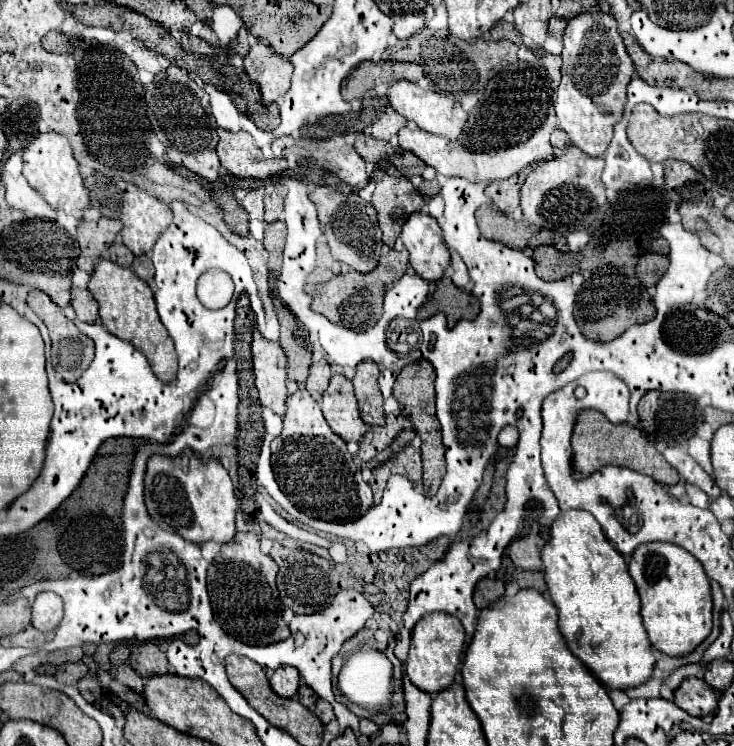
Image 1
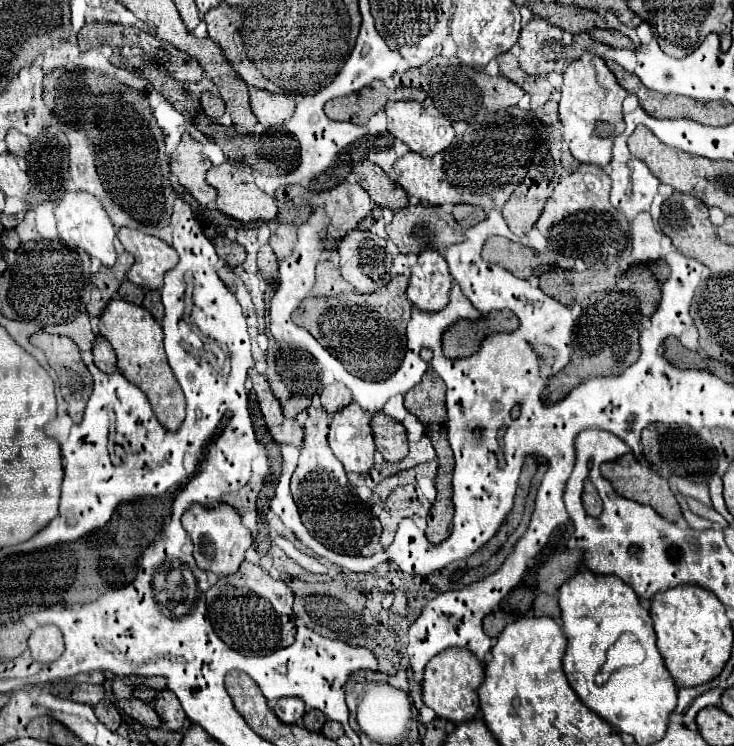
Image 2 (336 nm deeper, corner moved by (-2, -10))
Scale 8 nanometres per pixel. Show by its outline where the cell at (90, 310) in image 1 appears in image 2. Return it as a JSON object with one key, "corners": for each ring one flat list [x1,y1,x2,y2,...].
{"corners":[[98,337,92,345,92,353,94,353,94,365,106,373,114,371,116,369,116,353,112,349,112,345,104,339,104,337]]}

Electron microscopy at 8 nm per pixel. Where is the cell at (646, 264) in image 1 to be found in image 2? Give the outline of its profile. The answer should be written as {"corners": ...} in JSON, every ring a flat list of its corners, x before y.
{"corners":[[644,265,632,267,628,271,628,279,632,283,632,291,640,299,642,315,652,315,658,307,658,301,660,301,660,281]]}

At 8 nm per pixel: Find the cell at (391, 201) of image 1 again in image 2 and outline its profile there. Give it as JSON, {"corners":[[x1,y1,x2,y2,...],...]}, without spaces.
{"corners":[[410,205,394,215,392,223,386,225,386,233,396,243,400,253,420,253,426,247,440,251,460,241,460,233,454,229,454,225,456,225,454,217,438,205]]}

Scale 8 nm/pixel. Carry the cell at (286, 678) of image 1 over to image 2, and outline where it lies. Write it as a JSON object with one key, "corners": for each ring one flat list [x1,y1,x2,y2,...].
{"corners":[[282,697,276,705,274,705,274,713,278,715,280,721,284,723,298,723,304,715,304,703,298,697]]}

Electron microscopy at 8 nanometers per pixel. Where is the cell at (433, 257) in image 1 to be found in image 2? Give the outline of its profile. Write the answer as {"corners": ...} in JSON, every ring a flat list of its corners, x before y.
{"corners":[[426,249,418,255,418,263,412,267,406,295,422,311,440,311,448,305,450,285,446,259,438,251]]}

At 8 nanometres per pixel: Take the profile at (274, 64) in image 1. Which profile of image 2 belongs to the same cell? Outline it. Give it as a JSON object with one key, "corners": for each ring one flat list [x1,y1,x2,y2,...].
{"corners":[[250,87,250,105,252,105,252,113,258,117,262,127,274,127,274,125,282,125,292,117,296,99,294,95,270,93]]}

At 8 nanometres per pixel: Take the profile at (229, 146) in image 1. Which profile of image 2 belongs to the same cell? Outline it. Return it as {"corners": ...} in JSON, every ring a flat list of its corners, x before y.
{"corners":[[224,161,222,165,216,165,208,171,208,177,206,181,218,191,218,197,216,197,216,207,242,221,242,223,250,223,250,221,268,221,268,219,274,219,274,215,278,213,278,205,276,205,276,199,266,195,256,183,254,183,254,177,252,177,252,171,236,161]]}

